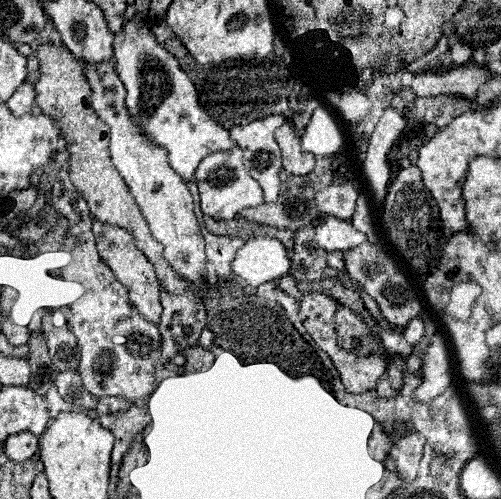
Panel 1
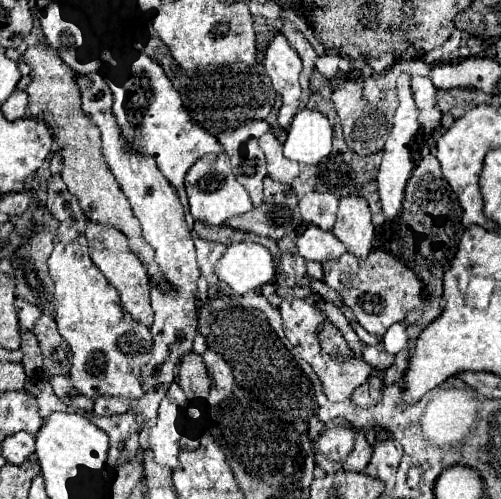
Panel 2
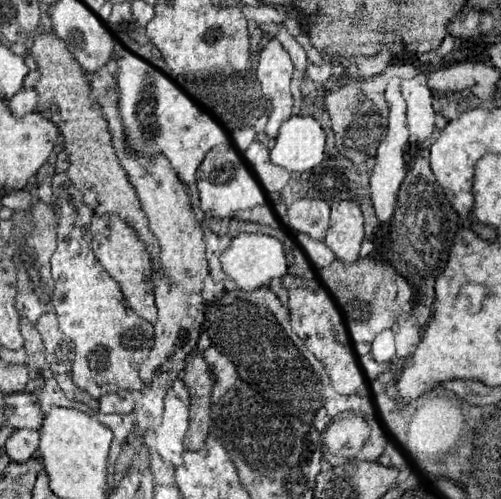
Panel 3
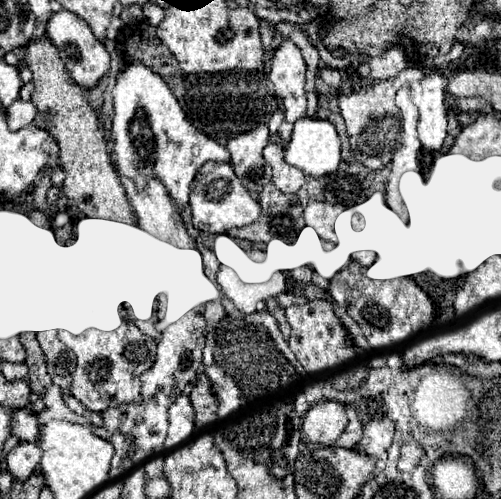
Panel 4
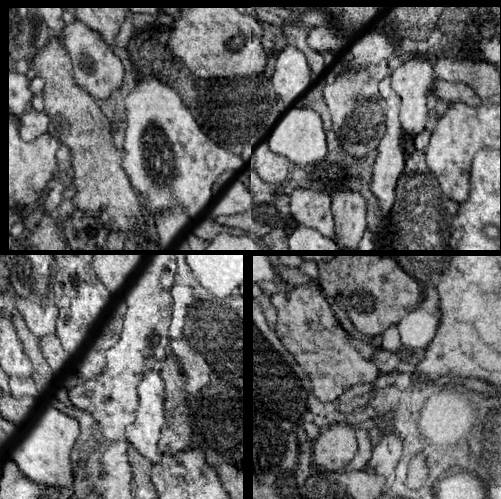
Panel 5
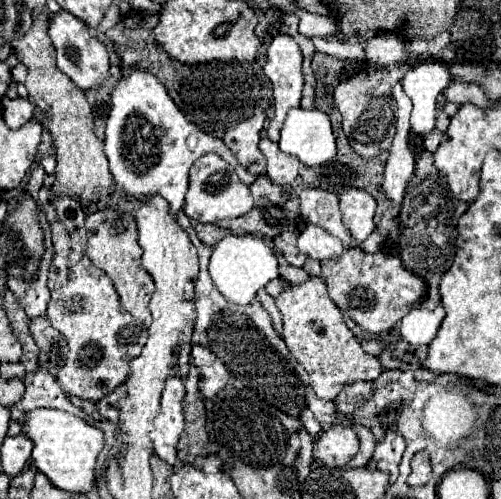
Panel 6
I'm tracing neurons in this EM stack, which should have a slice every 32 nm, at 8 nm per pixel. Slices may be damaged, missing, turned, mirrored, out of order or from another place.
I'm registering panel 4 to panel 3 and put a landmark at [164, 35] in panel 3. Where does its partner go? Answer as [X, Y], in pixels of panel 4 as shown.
[175, 35]

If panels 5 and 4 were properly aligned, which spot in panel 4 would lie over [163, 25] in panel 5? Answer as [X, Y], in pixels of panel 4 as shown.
[152, 18]

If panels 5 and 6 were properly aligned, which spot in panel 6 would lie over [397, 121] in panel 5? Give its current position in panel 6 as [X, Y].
[408, 123]

